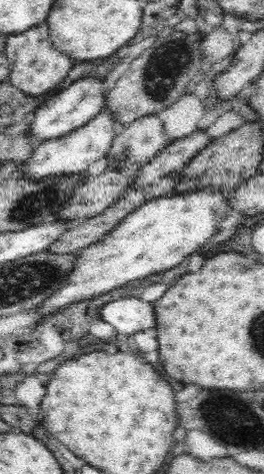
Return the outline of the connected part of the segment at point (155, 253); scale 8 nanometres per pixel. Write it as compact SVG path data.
M204 187L187 193L172 191L149 200L128 214L100 242L76 253L78 258L74 270L60 290L54 290L42 302L39 313L42 317L49 317L75 302L106 294L127 282L180 266L186 256L197 252L218 232L218 224L226 218L229 209L227 197L218 187Z

